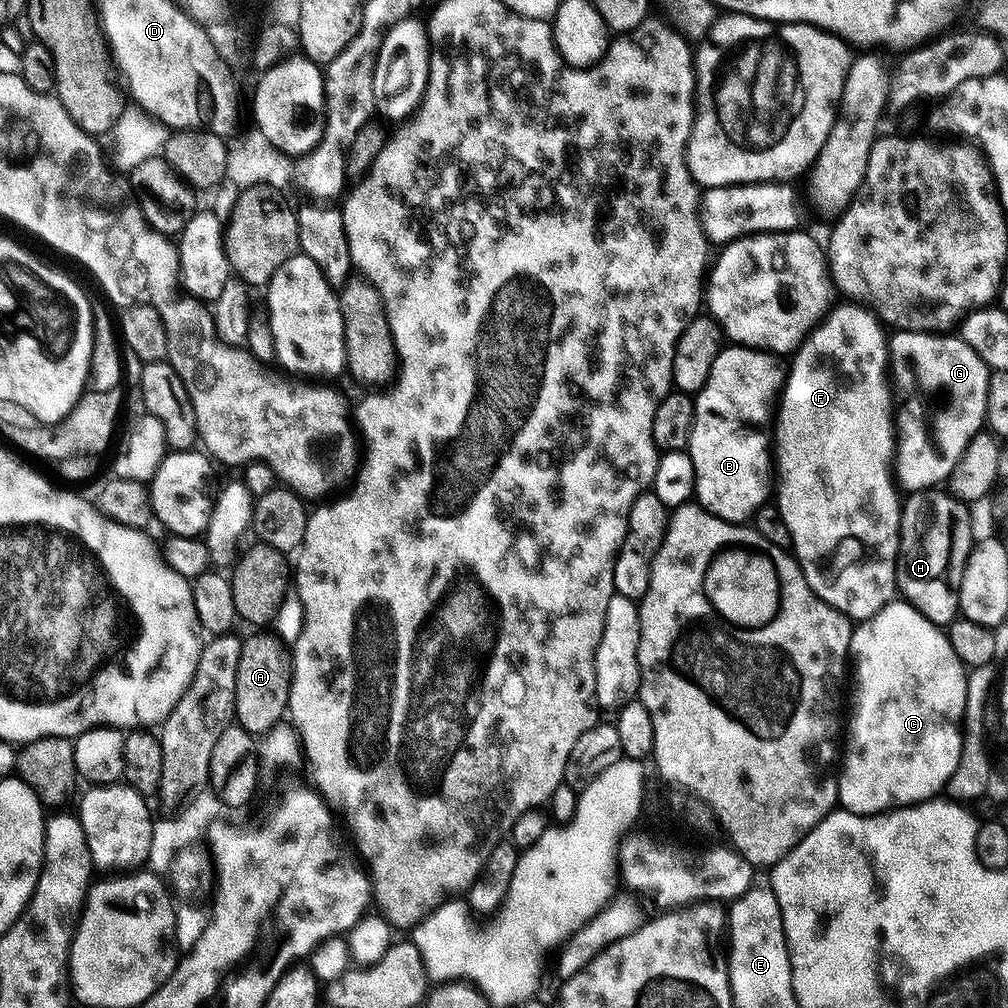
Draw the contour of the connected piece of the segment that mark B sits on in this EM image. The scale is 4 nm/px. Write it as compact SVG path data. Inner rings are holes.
M725 346L720 349L718 358L714 358L714 366L710 366L710 374L704 387L694 396L696 413L686 449L689 458L694 462L696 475L694 496L701 508L713 512L718 518L729 520L732 524L751 521L758 509L770 500L774 460L770 455L769 433L767 436L763 428L767 424L769 427L770 413L777 407L778 397L786 379L785 365L783 363L780 365L776 360L779 359L773 353L759 348Z

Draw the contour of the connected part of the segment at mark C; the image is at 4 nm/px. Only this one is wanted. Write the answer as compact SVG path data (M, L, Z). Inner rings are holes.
M897 598L887 604L878 614L868 620L859 621L852 633L851 659L856 660L856 705L852 708L852 721L847 721L848 745L842 748L842 763L838 768L838 804L843 811L853 812L859 816L875 816L881 812L895 809L897 806L921 804L924 800L939 797L947 789L950 774L958 766L958 754L962 746L962 721L966 706L968 689L968 672L966 665L954 654L950 646L947 631L941 625L931 624L920 611L903 598Z

